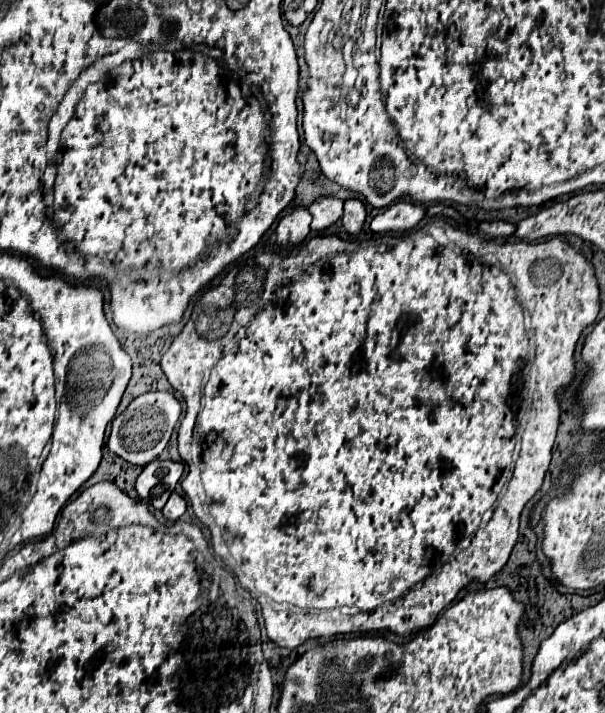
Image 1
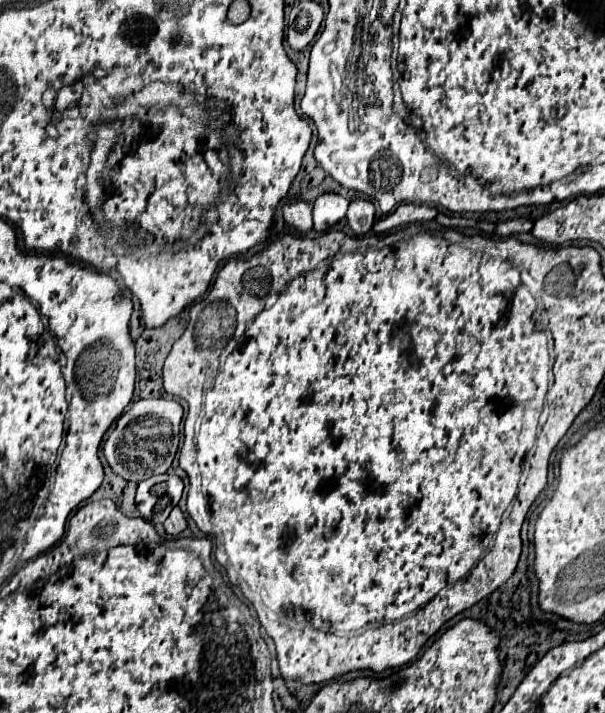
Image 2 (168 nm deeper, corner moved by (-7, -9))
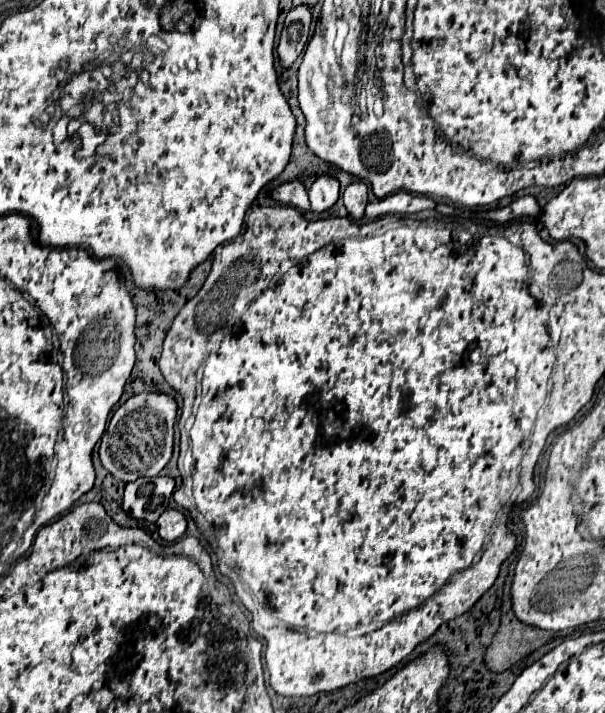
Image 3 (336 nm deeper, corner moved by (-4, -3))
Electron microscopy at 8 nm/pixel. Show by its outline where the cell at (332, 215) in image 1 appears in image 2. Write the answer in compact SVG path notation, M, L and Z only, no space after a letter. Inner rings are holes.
M333 192L321 194L313 204L315 230L325 232L327 228L331 228L335 222L339 222L345 216L347 206L349 206L349 202L339 194L333 194Z

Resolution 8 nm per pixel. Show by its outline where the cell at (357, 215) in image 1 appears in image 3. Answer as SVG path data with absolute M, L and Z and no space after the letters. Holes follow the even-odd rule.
M352 182L344 190L342 198L344 198L344 206L350 212L350 216L354 220L362 220L364 218L364 208L368 204L368 188L366 188L366 184L364 182Z

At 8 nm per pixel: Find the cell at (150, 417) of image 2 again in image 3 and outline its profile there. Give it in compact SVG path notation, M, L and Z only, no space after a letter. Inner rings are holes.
M136 394L128 398L108 422L108 428L100 440L100 462L102 466L122 482L134 482L142 476L158 476L168 464L174 444L174 420L178 404L168 394Z

